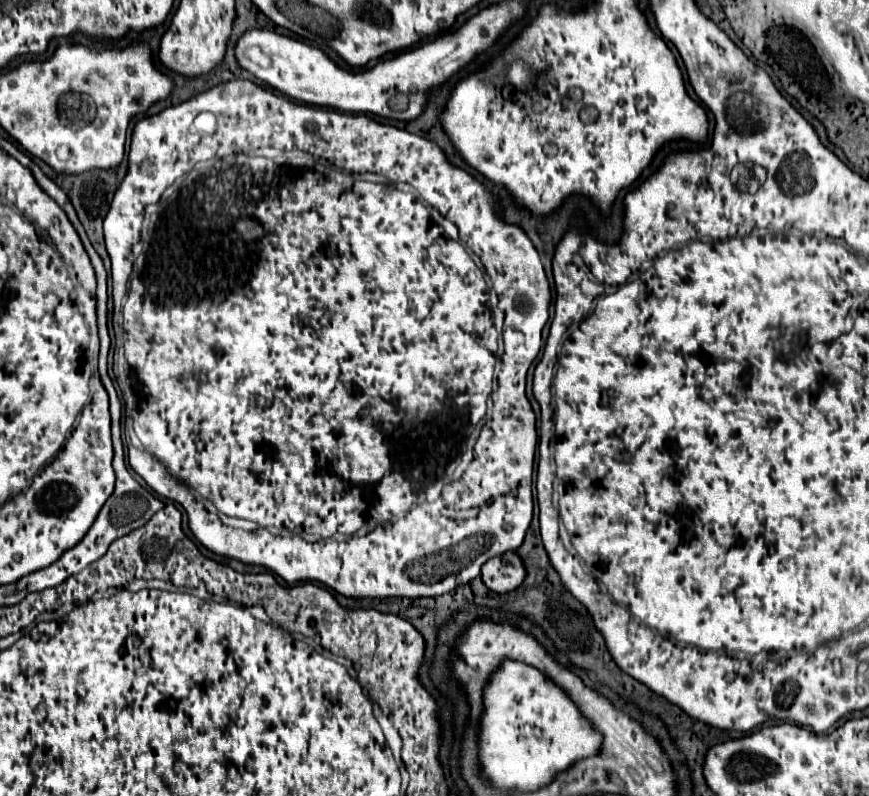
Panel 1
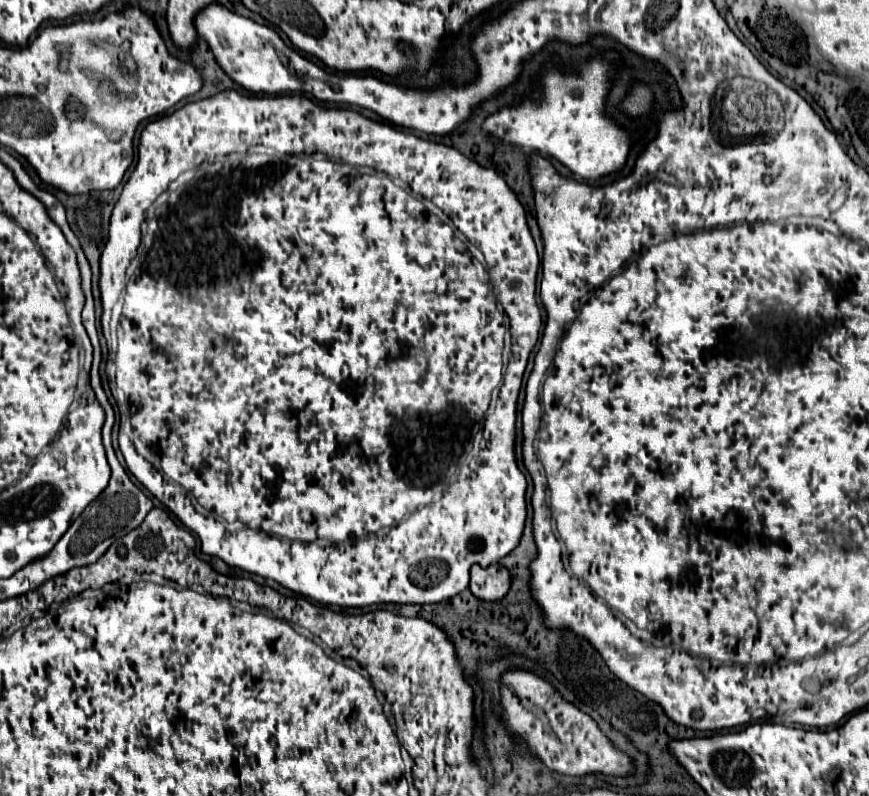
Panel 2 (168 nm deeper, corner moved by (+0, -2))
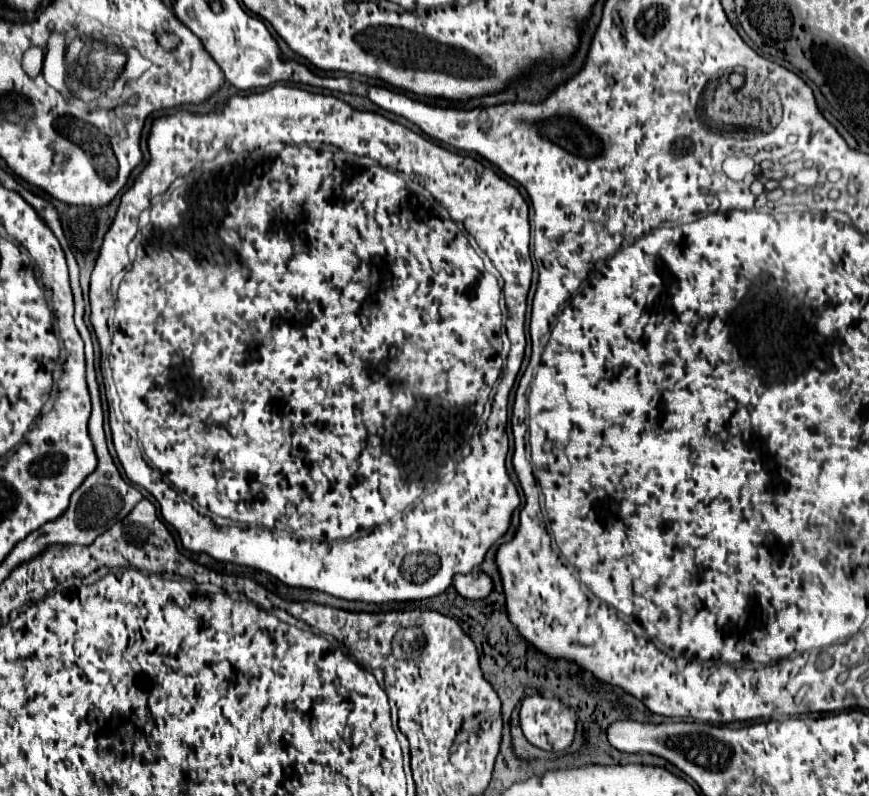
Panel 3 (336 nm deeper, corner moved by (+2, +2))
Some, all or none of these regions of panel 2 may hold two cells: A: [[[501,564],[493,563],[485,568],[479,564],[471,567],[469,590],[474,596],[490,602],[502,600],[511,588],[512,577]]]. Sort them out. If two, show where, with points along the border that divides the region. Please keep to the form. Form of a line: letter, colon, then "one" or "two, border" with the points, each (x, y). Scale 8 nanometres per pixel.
A: one

